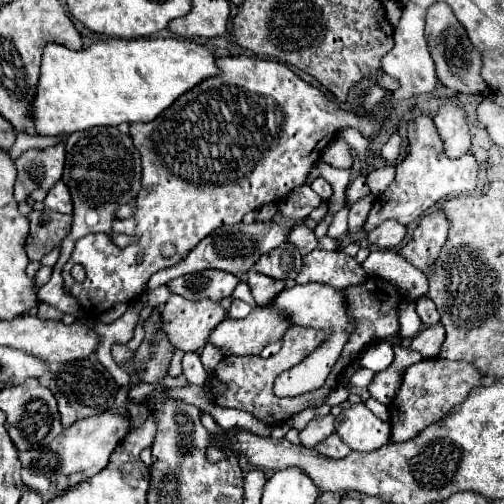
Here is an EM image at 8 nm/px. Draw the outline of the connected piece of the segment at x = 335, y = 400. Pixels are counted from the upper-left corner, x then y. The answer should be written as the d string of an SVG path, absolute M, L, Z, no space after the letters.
M338 385L338 387L336 387L336 389L330 393L330 397L326 399L326 403L328 403L328 405L342 405L342 403L348 399L348 395L350 395L348 387Z

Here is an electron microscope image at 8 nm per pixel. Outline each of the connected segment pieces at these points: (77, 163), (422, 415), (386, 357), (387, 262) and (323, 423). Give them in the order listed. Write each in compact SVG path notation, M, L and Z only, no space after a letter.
M92 127L86 131L76 131L66 139L66 165L62 181L68 185L74 201L74 223L70 235L60 245L60 259L52 271L52 279L38 287L40 301L70 313L74 317L82 315L82 309L70 293L64 291L62 267L68 261L74 243L90 233L110 233L110 223L114 221L114 211L120 205L134 203L134 197L140 189L140 153L134 147L132 139L120 133L116 127Z
M426 359L404 371L402 385L398 395L388 405L390 425L392 425L392 443L402 443L414 439L428 425L446 417L456 405L460 405L470 389L482 385L484 375L466 361L448 361L448 359Z
M376 341L376 343L368 345L360 353L358 365L366 367L366 369L370 369L374 373L380 373L380 371L384 371L384 369L388 369L392 365L392 359L394 359L392 347L386 341Z
M392 249L372 251L368 255L368 259L362 263L362 267L368 275L386 279L392 285L396 283L396 287L410 299L418 299L420 295L426 295L426 291L428 291L426 275L422 275L418 271L418 267L414 267L412 263L402 259Z
M318 415L300 431L300 441L304 447L314 447L318 441L324 441L332 433L334 433L334 415Z

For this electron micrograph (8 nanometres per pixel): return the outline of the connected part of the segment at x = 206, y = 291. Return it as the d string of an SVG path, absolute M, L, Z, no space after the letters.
M206 269L202 273L176 277L176 279L168 281L166 287L172 293L184 297L184 299L192 299L192 301L202 301L202 299L222 301L224 297L232 295L232 291L234 291L234 287L238 283L240 283L240 279L234 277L232 273L218 271L218 269Z

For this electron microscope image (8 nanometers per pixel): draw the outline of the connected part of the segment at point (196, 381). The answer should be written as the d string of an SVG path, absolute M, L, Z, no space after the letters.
M186 353L182 357L182 375L188 379L190 385L206 385L208 373L204 371L202 363L200 363L200 355L198 353Z

